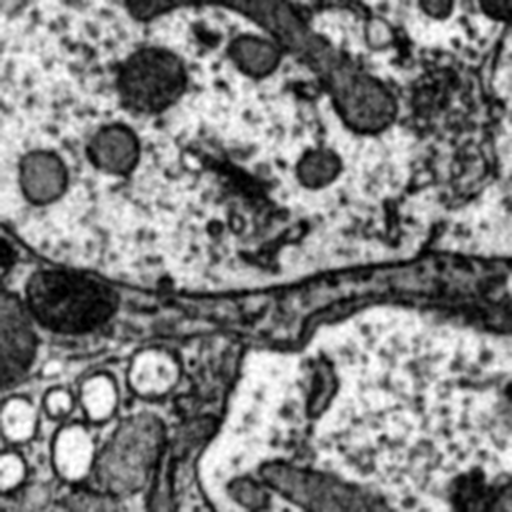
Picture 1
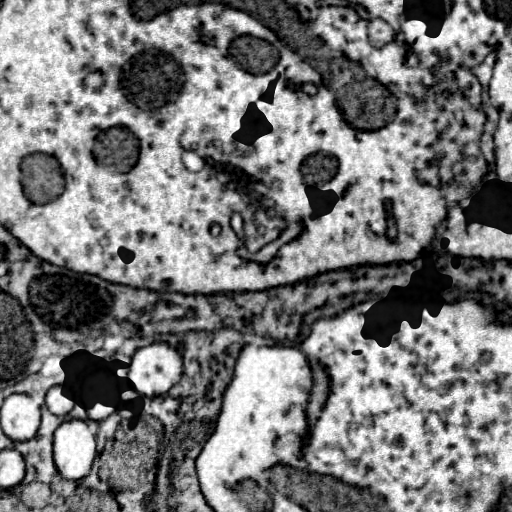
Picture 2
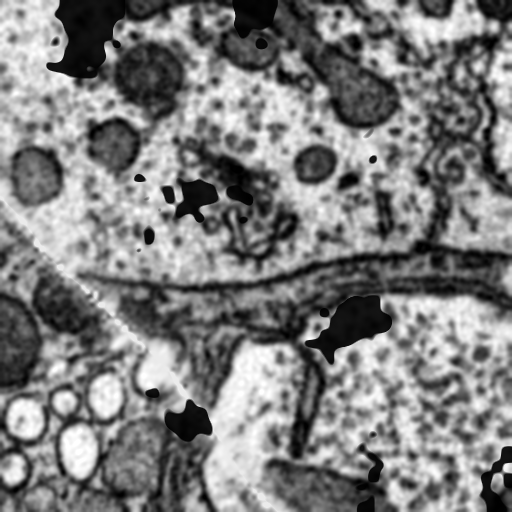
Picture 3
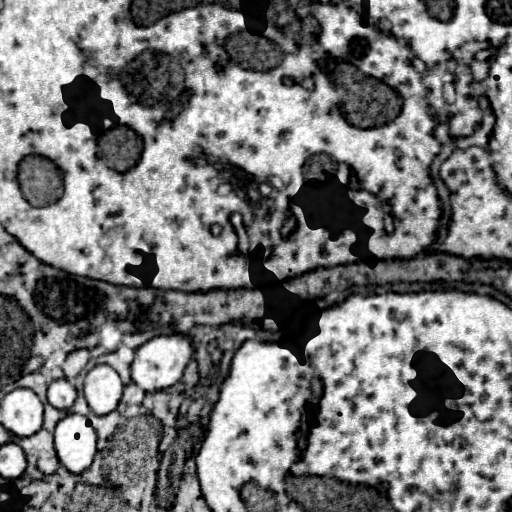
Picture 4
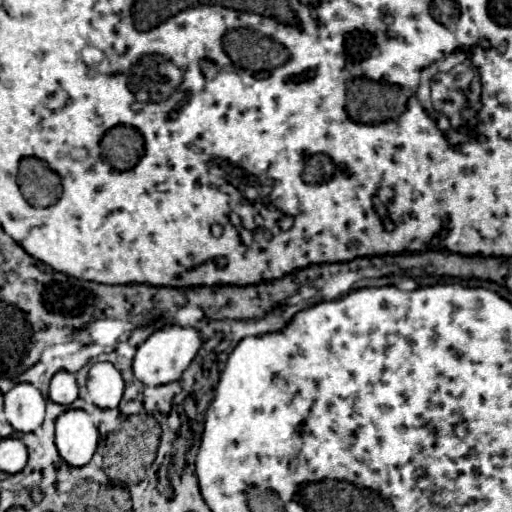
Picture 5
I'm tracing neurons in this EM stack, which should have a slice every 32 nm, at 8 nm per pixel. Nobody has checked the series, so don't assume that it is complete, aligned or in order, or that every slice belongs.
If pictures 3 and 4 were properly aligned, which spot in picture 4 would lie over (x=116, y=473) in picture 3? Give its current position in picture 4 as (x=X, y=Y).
(x=112, y=469)

